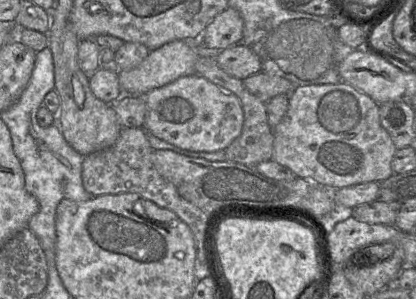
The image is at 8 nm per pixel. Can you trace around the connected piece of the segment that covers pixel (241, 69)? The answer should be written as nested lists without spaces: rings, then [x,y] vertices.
[[[236,44],[215,54],[218,66],[226,73],[244,80],[262,71],[258,56],[244,44]]]

